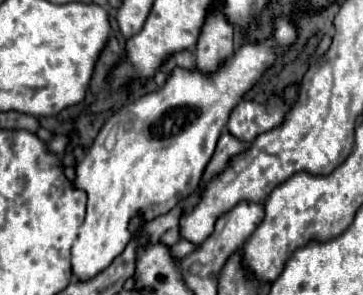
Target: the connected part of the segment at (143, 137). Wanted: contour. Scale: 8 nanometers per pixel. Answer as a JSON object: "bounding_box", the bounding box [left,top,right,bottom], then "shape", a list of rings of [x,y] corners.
{"bounding_box":[71,17,297,279],"shape":[[[281,17],[279,21],[275,21],[275,33],[271,39],[267,39],[265,43],[243,45],[231,59],[227,59],[219,67],[217,73],[203,75],[199,71],[185,71],[175,67],[167,83],[157,93],[147,93],[141,99],[123,105],[101,127],[93,147],[77,165],[77,177],[73,181],[73,187],[87,193],[85,223],[71,251],[71,267],[77,279],[93,279],[93,275],[99,275],[117,255],[121,255],[121,251],[133,237],[133,233],[129,231],[131,219],[141,217],[143,221],[153,221],[157,219],[157,215],[165,215],[165,211],[171,211],[177,203],[181,203],[181,199],[187,199],[189,195],[193,195],[193,191],[197,191],[201,175],[215,151],[217,139],[229,119],[231,109],[239,103],[243,93],[251,89],[251,85],[261,77],[261,73],[273,63],[275,53],[291,45],[295,37],[297,33],[291,25],[291,17]]]}

